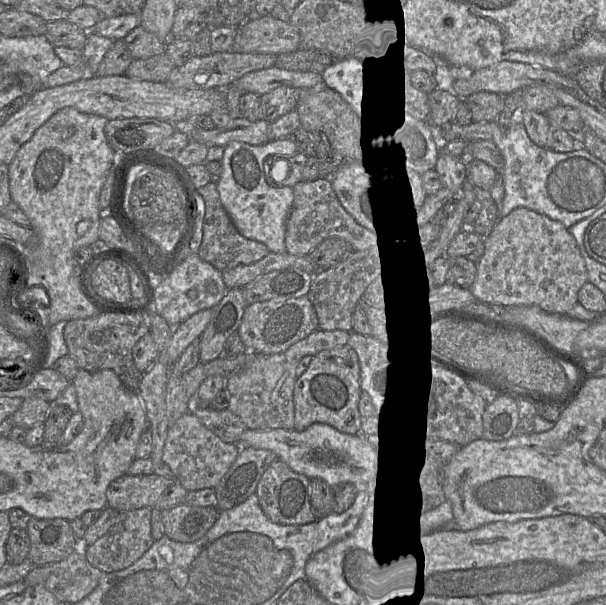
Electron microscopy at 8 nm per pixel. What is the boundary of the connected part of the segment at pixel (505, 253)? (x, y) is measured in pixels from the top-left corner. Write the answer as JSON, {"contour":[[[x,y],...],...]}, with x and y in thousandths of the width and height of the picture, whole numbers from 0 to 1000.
{"contour":[[[865,342],[822,364],[799,397],[799,417],[785,441],[785,460],[774,478],[785,496],[833,506],[884,504],[914,519],[934,519],[954,499],[957,476],[970,466],[964,426],[939,379],[922,365]]]}

